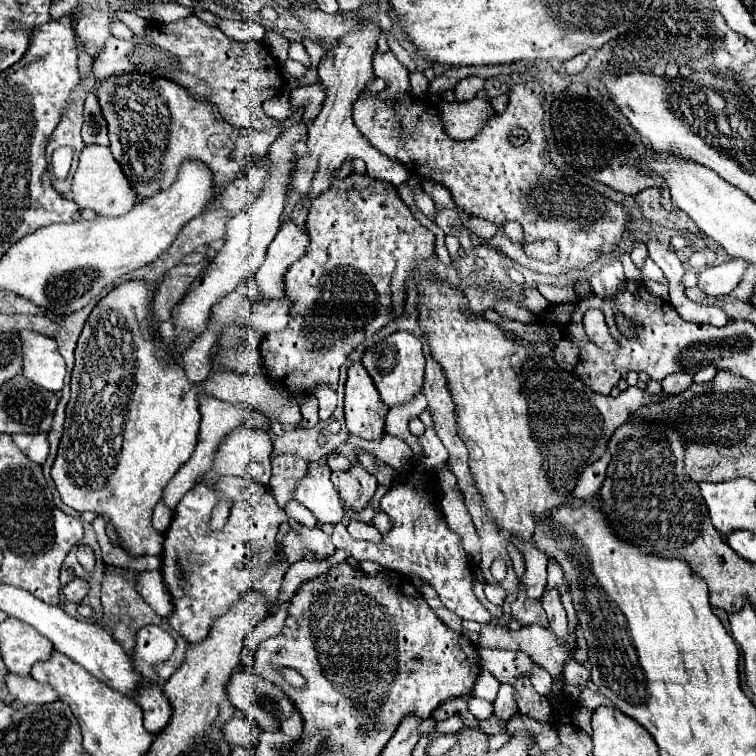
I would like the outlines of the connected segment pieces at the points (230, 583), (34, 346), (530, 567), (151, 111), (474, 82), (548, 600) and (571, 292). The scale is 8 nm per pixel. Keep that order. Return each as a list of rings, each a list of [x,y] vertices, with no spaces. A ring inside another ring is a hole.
[[[219,477],[215,483],[197,483],[183,495],[179,507],[175,507],[175,515],[163,535],[161,571],[173,603],[173,613],[167,621],[187,643],[203,641],[213,621],[221,617],[221,609],[227,613],[253,585],[255,591],[265,597],[267,609],[273,609],[283,577],[295,561],[321,561],[335,551],[329,535],[319,527],[307,529],[287,517],[265,485],[239,477]],[[219,499],[229,499],[231,507],[225,529],[213,531],[209,519]],[[283,523],[293,525],[293,529],[281,539],[285,561],[275,563],[279,549],[277,535]]]
[[[21,331],[23,341],[23,377],[47,391],[61,391],[65,377],[65,361],[57,351],[57,343],[35,331]]]
[[[513,539],[515,547],[523,553],[525,565],[527,565],[527,587],[529,595],[543,595],[547,585],[547,557],[545,553],[539,553],[533,545],[523,545],[521,541]]]
[[[141,73],[109,77],[97,85],[97,97],[107,119],[111,153],[131,181],[137,201],[153,197],[157,187],[171,187],[185,159],[197,159],[211,169],[213,199],[221,199],[223,191],[249,167],[249,159],[261,161],[269,145],[287,127],[287,121],[265,131],[233,127],[211,103],[195,101],[169,79],[153,79]]]
[[[467,77],[467,79],[461,79],[455,87],[455,101],[457,103],[463,103],[463,101],[469,101],[477,95],[477,91],[481,91],[485,87],[485,79],[481,77]]]
[[[553,587],[553,589],[549,589],[549,591],[545,593],[541,605],[543,605],[543,609],[545,609],[547,617],[549,617],[549,623],[551,623],[549,629],[551,629],[561,641],[565,641],[565,639],[567,639],[567,633],[569,633],[569,631],[567,631],[567,615],[565,615],[565,609],[563,609],[563,605],[561,605],[557,587]]]
[[[537,285],[537,291],[551,303],[567,303],[567,301],[575,301],[575,289],[573,285],[565,285],[565,287],[553,287],[553,285]]]

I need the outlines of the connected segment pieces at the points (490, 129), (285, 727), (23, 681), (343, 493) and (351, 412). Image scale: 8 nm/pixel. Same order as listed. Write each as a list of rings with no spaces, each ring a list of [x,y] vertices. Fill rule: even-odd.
[[[387,51],[387,53],[375,53],[373,55],[373,69],[375,75],[387,81],[387,91],[375,93],[375,95],[365,95],[361,97],[355,107],[353,107],[353,119],[355,125],[359,127],[359,131],[371,141],[373,147],[377,147],[381,153],[387,153],[389,157],[401,161],[411,175],[419,175],[425,179],[433,179],[443,183],[449,191],[451,197],[455,201],[455,205],[465,211],[467,215],[479,217],[479,219],[487,219],[493,221],[497,225],[507,223],[507,221],[519,221],[523,225],[523,233],[525,233],[525,243],[535,243],[535,241],[543,241],[543,239],[553,239],[559,243],[559,261],[555,263],[543,263],[543,261],[535,261],[529,259],[523,253],[523,245],[519,243],[511,243],[501,231],[495,233],[495,237],[489,241],[489,245],[493,249],[497,249],[499,253],[507,255],[509,259],[531,267],[539,273],[565,273],[567,269],[585,269],[589,267],[593,261],[597,261],[601,255],[613,251],[617,247],[617,243],[623,239],[623,227],[627,221],[627,213],[623,211],[623,207],[619,203],[609,201],[607,197],[601,197],[599,193],[591,191],[589,187],[583,187],[575,181],[565,181],[563,175],[555,169],[555,165],[547,159],[545,155],[545,139],[543,139],[543,89],[539,83],[519,83],[513,85],[513,89],[509,91],[509,103],[503,115],[495,115],[485,127],[483,131],[469,139],[469,141],[453,141],[439,119],[439,111],[433,103],[423,103],[423,99],[415,99],[409,91],[409,71],[405,65],[399,63],[399,59],[395,57],[395,53]],[[513,127],[523,127],[529,133],[529,139],[525,145],[521,147],[513,147],[509,143],[509,131]]]
[[[295,709],[293,715],[289,719],[283,721],[281,727],[283,732],[289,735],[292,740],[300,738],[303,729],[303,719],[301,719],[299,712]]]
[[[7,673],[5,683],[9,687],[9,693],[23,705],[29,705],[29,703],[43,705],[43,703],[53,703],[59,699],[55,689],[51,689],[51,685],[43,685],[35,681],[31,675],[23,677],[15,673]]]
[[[355,463],[345,473],[333,473],[331,481],[341,497],[343,507],[349,507],[353,511],[361,511],[377,489],[377,479],[369,471],[365,471],[361,463]]]
[[[355,363],[349,369],[345,385],[345,421],[349,433],[367,441],[379,441],[385,435],[387,411],[375,391],[373,379],[361,363]]]

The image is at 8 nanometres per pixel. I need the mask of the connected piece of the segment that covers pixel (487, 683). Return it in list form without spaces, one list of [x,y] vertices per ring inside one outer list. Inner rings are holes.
[[[483,671],[479,673],[475,685],[473,685],[473,691],[471,695],[473,697],[479,697],[489,702],[494,702],[498,693],[498,689],[501,683],[493,677],[488,671]]]

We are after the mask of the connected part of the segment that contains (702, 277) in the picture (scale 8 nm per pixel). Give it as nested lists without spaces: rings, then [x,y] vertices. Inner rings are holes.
[[[735,257],[721,265],[707,267],[699,273],[699,289],[713,297],[729,295],[741,283],[747,267],[747,261],[739,261]]]

